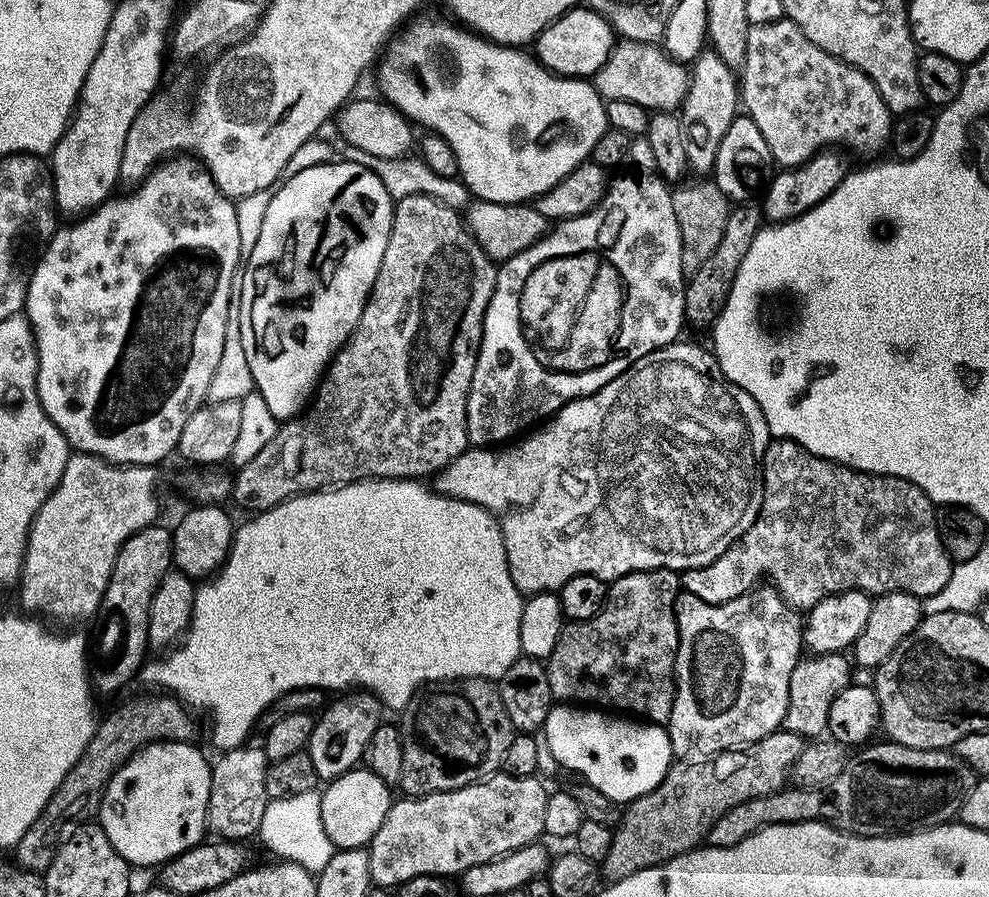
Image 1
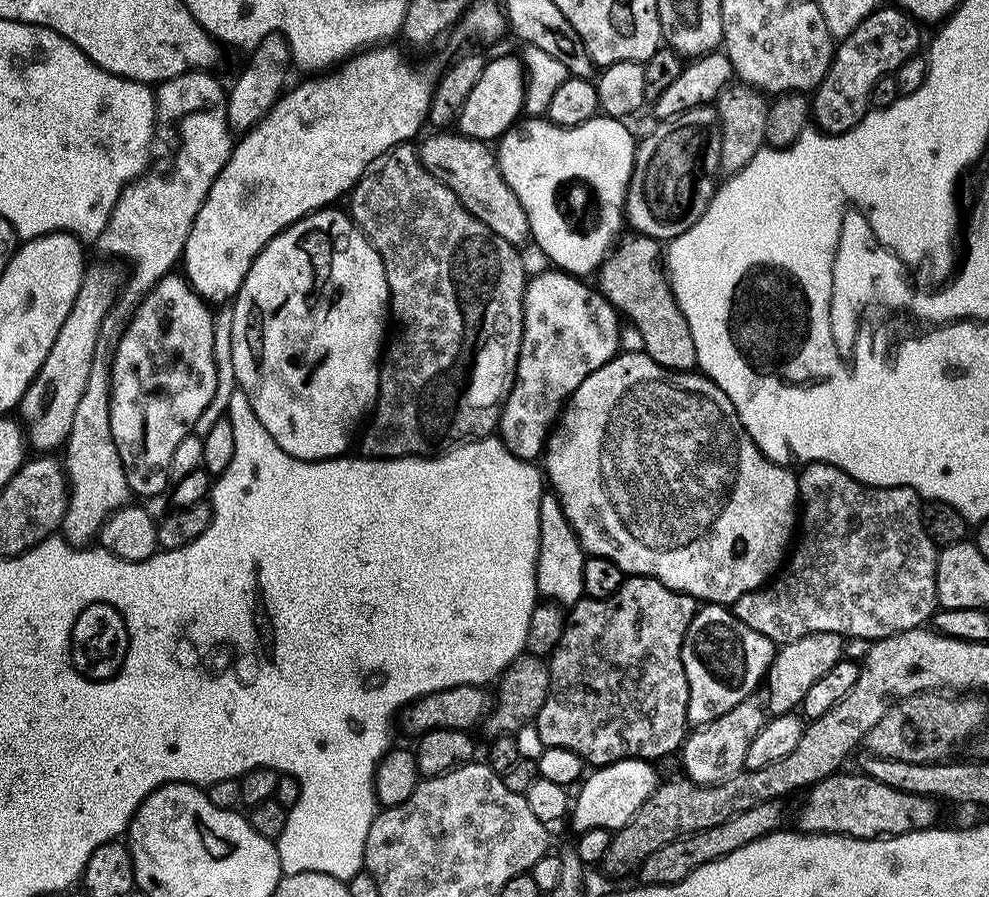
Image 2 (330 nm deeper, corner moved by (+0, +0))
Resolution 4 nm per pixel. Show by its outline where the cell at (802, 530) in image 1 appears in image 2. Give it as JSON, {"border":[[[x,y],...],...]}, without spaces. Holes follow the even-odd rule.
{"border":[[[817,460],[799,469],[796,490],[798,539],[791,549],[788,569],[786,564],[784,576],[777,575],[763,588],[742,594],[742,598],[730,606],[732,613],[746,622],[750,630],[758,630],[776,646],[806,638],[806,634],[815,632],[875,642],[927,625],[938,608],[938,546],[924,528],[922,497],[912,488],[875,488],[863,484],[838,466]]]}

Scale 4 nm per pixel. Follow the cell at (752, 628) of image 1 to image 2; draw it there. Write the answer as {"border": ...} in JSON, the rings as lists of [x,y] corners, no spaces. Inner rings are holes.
{"border":[[[704,606],[697,611],[696,617],[684,635],[680,657],[688,679],[688,723],[692,726],[714,722],[726,710],[734,710],[742,701],[749,699],[756,687],[761,687],[772,665],[774,645],[758,630],[750,630],[746,622],[739,620],[731,610],[724,606]]]}

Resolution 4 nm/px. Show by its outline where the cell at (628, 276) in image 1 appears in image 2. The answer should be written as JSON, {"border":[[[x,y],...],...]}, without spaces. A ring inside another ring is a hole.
{"border":[[[549,270],[531,277],[524,285],[524,329],[516,363],[516,375],[499,409],[498,438],[518,458],[529,462],[541,459],[548,433],[552,431],[567,399],[594,370],[606,366],[618,355],[622,320],[610,301],[581,277]]]}

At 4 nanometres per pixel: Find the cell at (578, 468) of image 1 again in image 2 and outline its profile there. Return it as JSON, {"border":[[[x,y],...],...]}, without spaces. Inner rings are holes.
{"border":[[[642,350],[639,352],[621,351],[610,362],[606,362],[606,366],[602,366],[598,370],[591,372],[586,378],[586,382],[582,382],[582,386],[578,386],[578,390],[572,392],[572,395],[568,397],[552,431],[548,433],[548,438],[542,453],[542,472],[546,477],[547,483],[548,480],[552,483],[551,491],[560,499],[562,510],[566,514],[566,518],[570,522],[574,534],[580,539],[580,544],[584,547],[585,553],[587,553],[588,556],[610,558],[610,562],[617,564],[628,576],[652,576],[656,580],[661,580],[667,588],[672,588],[675,592],[685,592],[688,596],[696,597],[697,601],[707,602],[712,606],[731,606],[735,600],[742,598],[742,594],[746,594],[755,588],[763,588],[764,585],[768,583],[773,573],[781,567],[782,561],[785,559],[786,553],[793,543],[794,533],[798,528],[797,473],[793,471],[791,467],[783,464],[775,464],[772,460],[768,460],[760,453],[758,446],[750,438],[750,434],[746,434],[746,430],[738,418],[738,410],[734,410],[734,402],[730,402],[730,398],[726,398],[726,394],[722,394],[720,387],[708,376],[696,370],[691,372],[671,372],[668,368],[658,366],[658,362],[654,362],[654,358],[650,358]]]}

